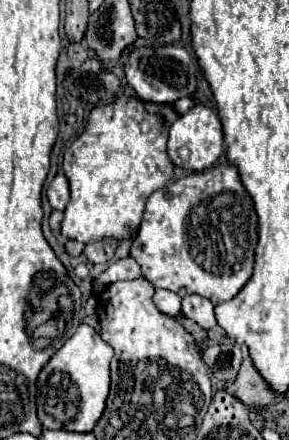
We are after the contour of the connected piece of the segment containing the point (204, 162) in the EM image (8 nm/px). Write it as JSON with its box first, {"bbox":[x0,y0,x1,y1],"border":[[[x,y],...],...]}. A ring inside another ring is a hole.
{"bbox":[168,105,224,171],"border":[[[194,105],[188,113],[180,115],[170,127],[168,155],[172,163],[188,171],[204,171],[214,165],[214,161],[224,153],[224,133],[222,123],[216,113],[204,105]]]}

